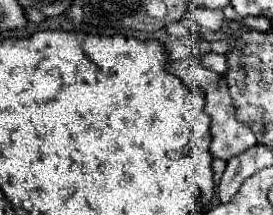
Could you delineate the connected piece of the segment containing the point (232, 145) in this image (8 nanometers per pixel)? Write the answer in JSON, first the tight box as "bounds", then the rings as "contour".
{"bounds":[169,59,257,161],"contour":[[[183,59],[183,61],[169,61],[169,71],[173,71],[181,81],[185,81],[189,87],[193,89],[201,89],[205,91],[205,113],[211,115],[211,137],[213,137],[213,143],[209,147],[211,155],[217,157],[217,159],[223,159],[223,161],[229,161],[231,157],[247,151],[249,147],[253,147],[257,143],[253,131],[249,129],[249,125],[241,123],[237,117],[235,117],[235,107],[233,107],[233,101],[231,101],[231,93],[229,93],[229,85],[225,81],[223,75],[217,75],[209,69],[205,69],[203,65],[199,63],[193,63],[191,59]]]}

